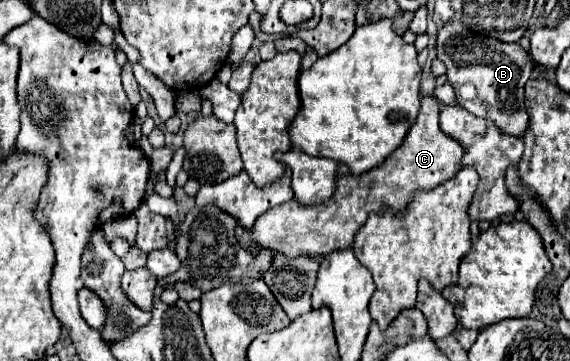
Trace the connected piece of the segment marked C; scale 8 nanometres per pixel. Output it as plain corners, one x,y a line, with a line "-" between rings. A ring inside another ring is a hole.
424,96
414,126
406,134
402,146
396,148
384,160
384,164
356,176
356,182
352,174
340,176
336,184
336,192
328,202
320,206
304,208
302,204
290,200
286,204
272,208
270,212
260,216
250,230
234,228
236,240
246,250
266,248
272,252
282,252
284,256
290,258
296,256
318,258
332,250
352,248
354,236
366,222
368,212
378,212
384,208
392,212
400,212
408,204
408,200
412,200
414,192
432,190
438,184
450,180
460,170
460,152
462,152
460,144
448,140
444,132
440,132
438,116
440,116
438,98

